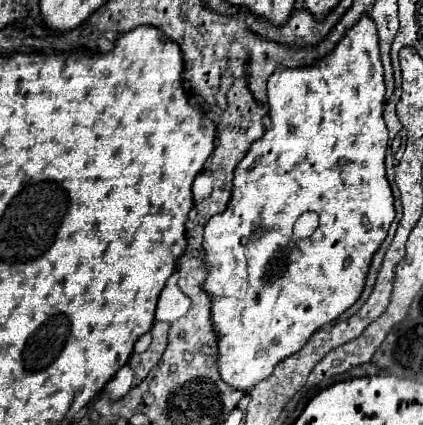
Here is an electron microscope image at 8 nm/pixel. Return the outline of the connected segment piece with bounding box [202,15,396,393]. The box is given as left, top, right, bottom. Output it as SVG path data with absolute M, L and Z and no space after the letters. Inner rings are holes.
M364 15L350 29L350 33L346 33L346 37L336 45L336 49L328 57L316 61L316 65L310 65L308 69L276 69L276 73L268 79L268 105L270 105L272 127L264 133L264 137L260 141L256 141L252 145L248 155L240 161L240 167L236 167L232 201L228 203L226 211L214 215L204 227L204 267L208 271L208 277L204 279L202 289L210 295L210 301L212 301L210 317L212 317L212 327L216 331L216 337L218 337L218 371L220 371L220 377L228 385L248 393L248 389L252 389L258 381L270 377L274 367L280 361L284 361L286 357L300 351L300 347L304 347L304 343L322 325L328 325L334 319L338 319L362 295L372 257L378 251L378 247L382 245L382 241L386 239L390 223L396 217L394 195L392 195L390 183L386 179L386 169L384 169L384 157L386 157L386 147L388 147L388 129L386 129L386 123L382 119L384 91L386 91L386 87L384 87L384 77L382 77L376 27L374 27L372 19L368 19L368 15ZM304 211L318 213L320 227L314 231L314 235L310 239L294 243L292 229L294 229L296 219Z

